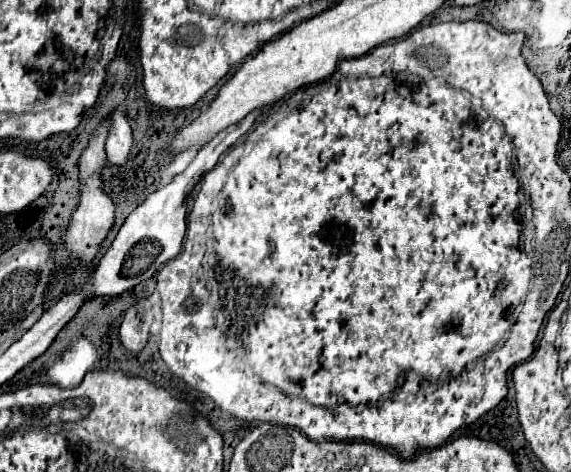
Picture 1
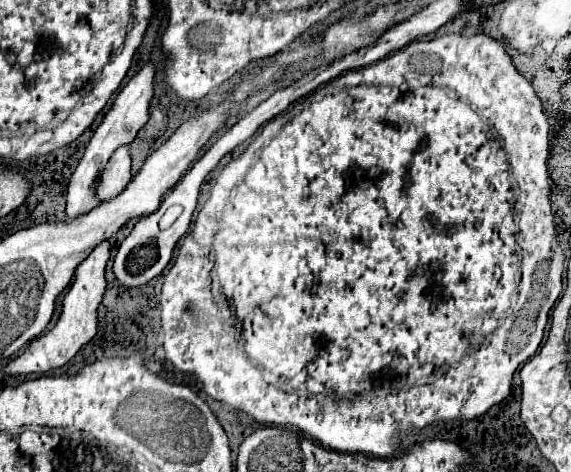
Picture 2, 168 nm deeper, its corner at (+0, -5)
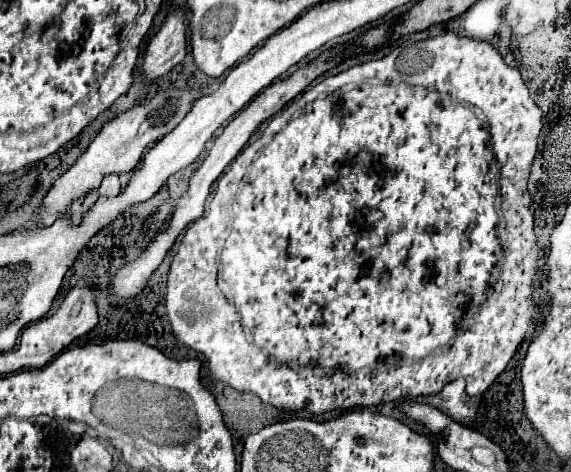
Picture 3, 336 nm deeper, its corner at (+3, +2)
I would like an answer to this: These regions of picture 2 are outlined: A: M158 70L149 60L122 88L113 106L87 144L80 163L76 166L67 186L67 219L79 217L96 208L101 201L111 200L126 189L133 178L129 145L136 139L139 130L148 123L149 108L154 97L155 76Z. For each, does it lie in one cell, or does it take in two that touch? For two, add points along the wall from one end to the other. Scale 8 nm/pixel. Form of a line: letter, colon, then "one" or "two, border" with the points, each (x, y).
A: two, border (128, 145), (118, 147), (111, 154), (98, 175), (95, 194), (100, 201)

